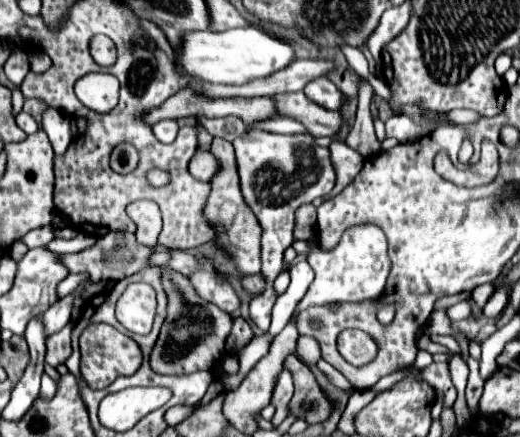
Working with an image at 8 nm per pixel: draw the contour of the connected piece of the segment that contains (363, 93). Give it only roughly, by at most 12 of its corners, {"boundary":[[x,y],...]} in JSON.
{"boundary":[[359,83],[357,119],[347,145],[369,157],[385,140],[384,122],[369,111],[373,87]]}

